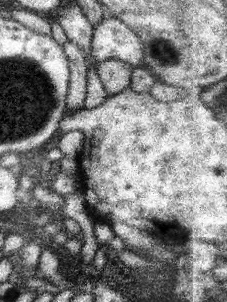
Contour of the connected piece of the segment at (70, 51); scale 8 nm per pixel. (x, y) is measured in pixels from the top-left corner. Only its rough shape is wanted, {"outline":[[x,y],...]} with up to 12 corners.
{"outline":[[78,44],[62,47],[69,62],[66,115],[84,109],[88,66]]}

